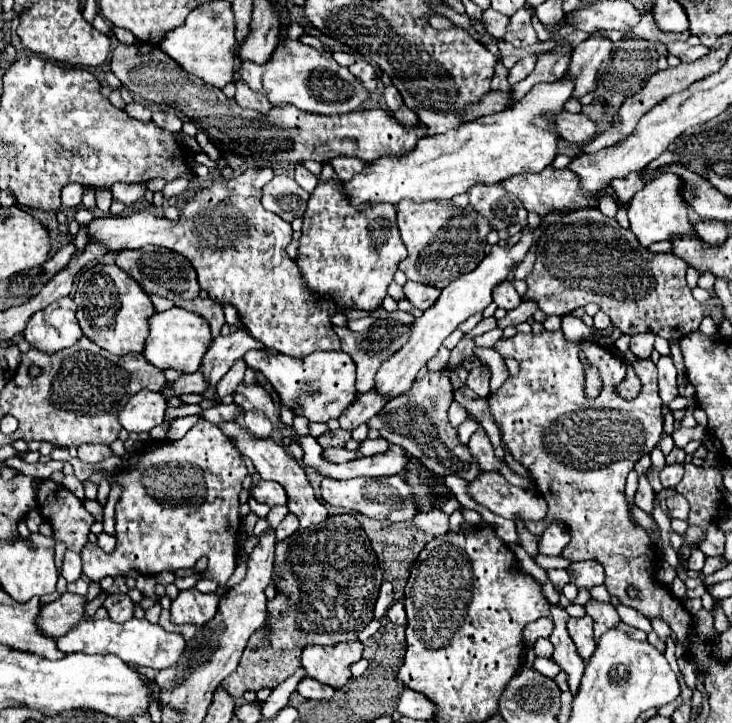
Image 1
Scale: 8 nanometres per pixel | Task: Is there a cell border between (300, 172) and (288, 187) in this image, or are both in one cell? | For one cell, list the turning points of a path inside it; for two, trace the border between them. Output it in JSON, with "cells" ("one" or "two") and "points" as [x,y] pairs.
{"cells":"two","points":[[293,177],[294,180],[296,180],[296,182],[298,182],[298,184],[304,190],[306,190],[306,192],[310,193]]}

